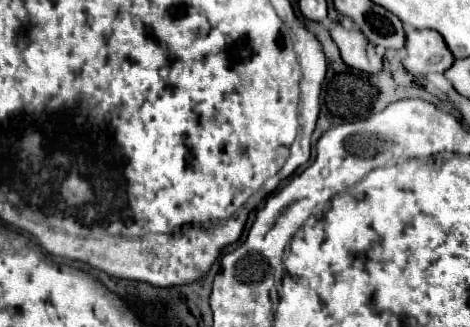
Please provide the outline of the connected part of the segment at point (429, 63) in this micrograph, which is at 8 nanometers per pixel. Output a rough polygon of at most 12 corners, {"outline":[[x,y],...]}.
{"outline":[[406,26],[404,66],[414,76],[454,62],[434,30]]}

